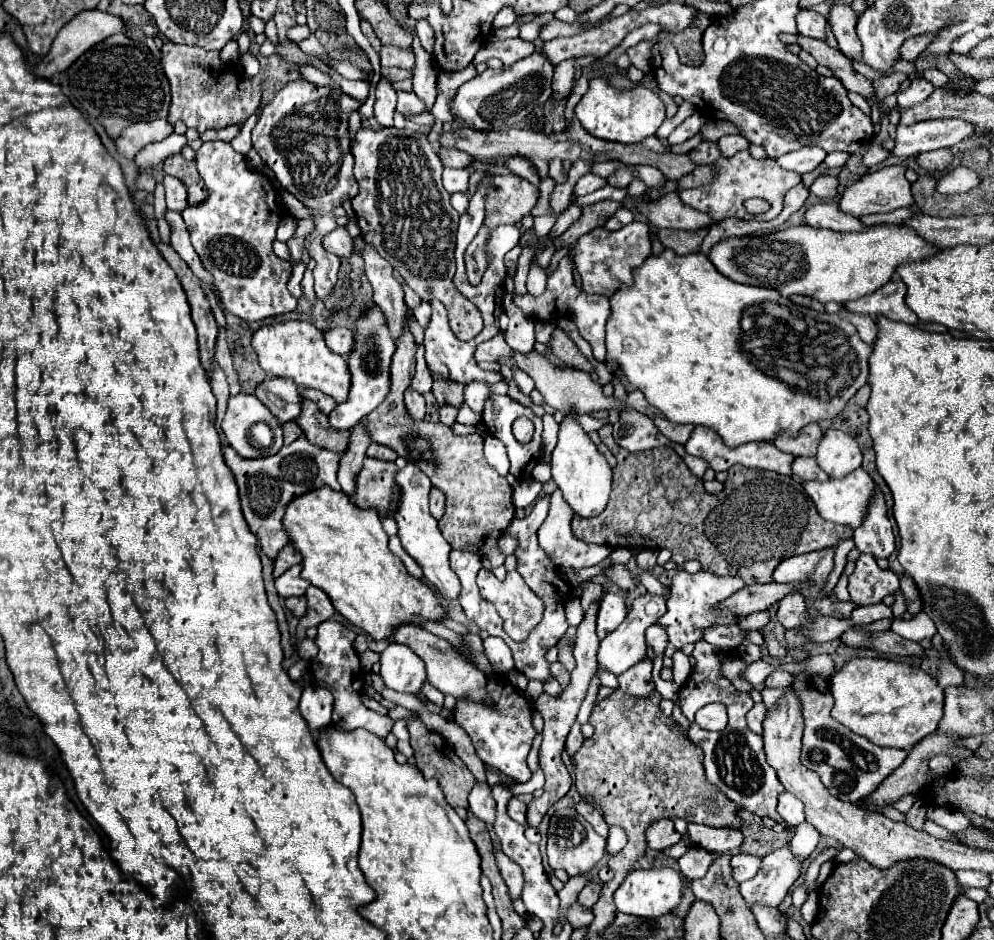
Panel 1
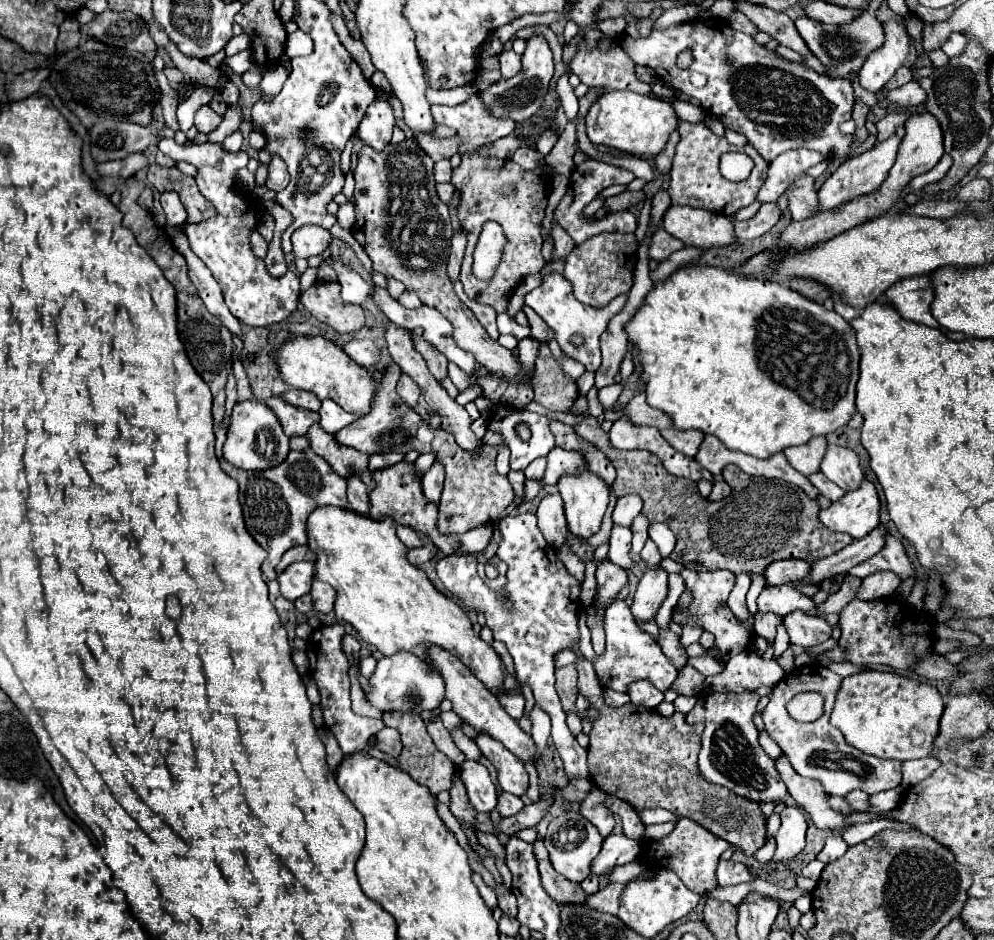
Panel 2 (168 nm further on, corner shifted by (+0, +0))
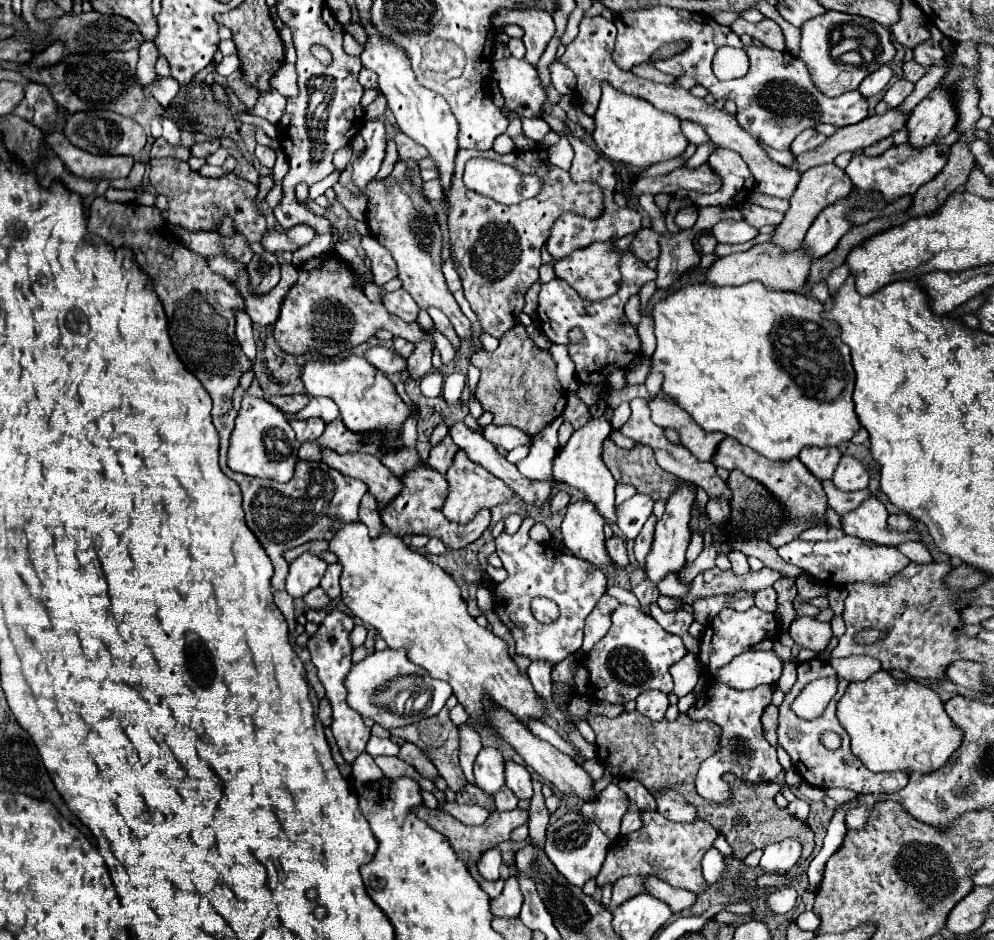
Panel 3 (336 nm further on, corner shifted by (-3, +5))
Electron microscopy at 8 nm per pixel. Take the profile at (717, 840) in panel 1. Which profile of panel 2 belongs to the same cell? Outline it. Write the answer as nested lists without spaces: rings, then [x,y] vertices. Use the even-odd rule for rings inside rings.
[[[685,817],[685,819],[677,821],[677,825],[669,833],[669,837],[663,837],[661,841],[647,841],[641,847],[639,859],[651,871],[655,871],[655,869],[669,869],[669,871],[677,873],[681,877],[681,881],[685,883],[685,887],[691,889],[693,893],[707,893],[707,891],[717,887],[715,867],[717,867],[717,861],[719,861],[721,853],[725,849],[729,849],[729,847],[731,845],[725,839],[709,833],[707,829],[697,825],[693,819]]]

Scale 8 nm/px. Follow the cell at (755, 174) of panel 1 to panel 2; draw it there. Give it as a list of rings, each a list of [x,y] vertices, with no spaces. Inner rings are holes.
[[[685,121],[679,123],[679,143],[675,147],[671,185],[669,185],[669,197],[673,205],[701,207],[701,209],[709,209],[709,211],[729,217],[741,207],[747,207],[755,201],[755,195],[759,187],[763,185],[765,177],[767,177],[767,163],[761,159],[757,149],[753,149],[751,145],[745,145],[745,147],[729,145],[725,137],[715,135],[703,121],[701,123],[685,123]],[[727,151],[739,151],[753,159],[755,165],[753,165],[749,179],[741,183],[731,183],[719,173],[719,157]]]

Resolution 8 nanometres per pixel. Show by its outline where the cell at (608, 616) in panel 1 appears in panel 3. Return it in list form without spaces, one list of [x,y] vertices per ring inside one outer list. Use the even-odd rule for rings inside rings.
[[[620,604],[612,612],[612,626],[606,636],[584,656],[582,664],[588,670],[586,688],[578,690],[592,700],[606,700],[610,704],[624,704],[636,700],[636,696],[648,688],[672,692],[672,676],[668,668],[686,656],[682,638],[666,632],[650,614],[638,608]]]

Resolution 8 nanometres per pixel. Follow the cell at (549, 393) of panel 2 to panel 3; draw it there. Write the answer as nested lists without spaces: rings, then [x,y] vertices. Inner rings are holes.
[[[522,324],[506,332],[494,352],[474,352],[472,364],[482,374],[478,382],[478,400],[484,410],[494,414],[494,424],[512,424],[532,436],[548,422],[562,416],[566,406],[566,390],[556,378],[556,362],[548,350],[538,348],[528,338]]]

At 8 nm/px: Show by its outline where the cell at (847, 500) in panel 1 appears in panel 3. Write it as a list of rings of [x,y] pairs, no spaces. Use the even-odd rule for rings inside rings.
[[[868,496],[856,510],[846,512],[840,516],[842,530],[850,536],[862,538],[862,540],[874,540],[876,544],[884,546],[896,546],[906,540],[918,540],[916,532],[892,532],[886,526],[888,510],[876,496]]]

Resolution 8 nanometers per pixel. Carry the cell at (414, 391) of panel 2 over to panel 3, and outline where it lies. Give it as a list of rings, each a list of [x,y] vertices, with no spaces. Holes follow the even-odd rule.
[[[428,340],[416,344],[412,356],[408,358],[406,370],[412,380],[420,380],[422,376],[426,376],[434,370],[432,368],[432,344],[428,344]]]

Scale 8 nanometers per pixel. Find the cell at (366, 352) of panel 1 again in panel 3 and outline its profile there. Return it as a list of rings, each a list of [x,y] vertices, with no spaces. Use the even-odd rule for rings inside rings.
[[[310,398],[308,406],[298,414],[294,414],[294,418],[312,418],[312,416],[320,416],[326,424],[330,424],[340,416],[340,410],[336,408],[336,402],[332,398]]]

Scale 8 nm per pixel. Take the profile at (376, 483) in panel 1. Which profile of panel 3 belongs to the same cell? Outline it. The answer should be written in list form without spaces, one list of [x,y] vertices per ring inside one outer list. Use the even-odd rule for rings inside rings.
[[[420,462],[414,470],[406,472],[400,480],[402,480],[400,494],[392,502],[388,502],[384,508],[380,508],[382,524],[386,524],[394,534],[400,534],[400,536],[406,536],[406,534],[426,534],[426,536],[440,538],[446,544],[446,548],[460,550],[460,548],[472,544],[474,540],[478,540],[482,536],[482,532],[490,526],[490,510],[478,512],[476,520],[470,520],[464,526],[462,524],[452,524],[442,514],[442,504],[444,504],[444,500],[448,496],[448,482],[446,482],[444,476],[440,476],[428,464]]]

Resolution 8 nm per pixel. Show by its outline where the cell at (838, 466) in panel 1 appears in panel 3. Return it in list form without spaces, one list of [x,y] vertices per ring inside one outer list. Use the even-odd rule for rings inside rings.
[[[842,454],[840,464],[832,476],[832,482],[836,484],[836,488],[846,490],[846,492],[864,490],[864,488],[868,488],[870,476],[868,476],[864,464],[860,464],[860,460],[856,460],[850,454]]]

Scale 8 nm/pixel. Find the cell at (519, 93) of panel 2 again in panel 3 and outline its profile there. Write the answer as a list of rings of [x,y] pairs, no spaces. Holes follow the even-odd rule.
[[[526,8],[526,10],[512,10],[512,12],[494,12],[492,25],[495,28],[501,25],[518,24],[524,28],[524,44],[526,54],[532,54],[532,64],[538,64],[540,56],[546,50],[546,44],[554,36],[554,22],[552,14],[542,8]]]

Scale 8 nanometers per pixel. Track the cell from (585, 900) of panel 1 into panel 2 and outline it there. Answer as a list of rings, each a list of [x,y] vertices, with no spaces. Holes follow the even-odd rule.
[[[609,883],[603,891],[597,891],[595,895],[589,895],[587,897],[587,905],[597,909],[597,911],[601,911],[601,913],[617,915],[621,889],[625,889],[625,883]]]

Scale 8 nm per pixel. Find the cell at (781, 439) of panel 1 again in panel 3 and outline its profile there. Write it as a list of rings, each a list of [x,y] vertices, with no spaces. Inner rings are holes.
[[[808,446],[808,448],[800,450],[798,458],[818,480],[828,480],[828,478],[832,478],[834,470],[838,466],[840,450],[836,446],[830,446],[830,448]]]

